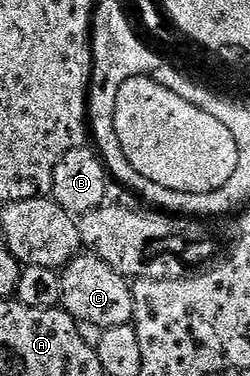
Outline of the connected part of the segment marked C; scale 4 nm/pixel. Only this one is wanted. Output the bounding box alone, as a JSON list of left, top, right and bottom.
[62,253,136,329]

